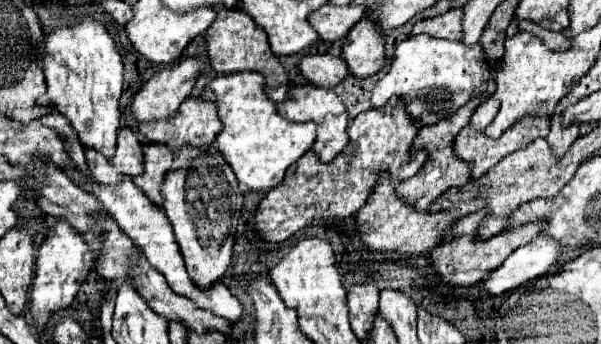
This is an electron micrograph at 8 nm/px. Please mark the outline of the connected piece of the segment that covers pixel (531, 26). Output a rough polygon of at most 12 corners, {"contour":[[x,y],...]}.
{"contour":[[518,19],[521,30],[539,36],[550,50],[570,46],[561,32],[551,32],[531,21]]}

